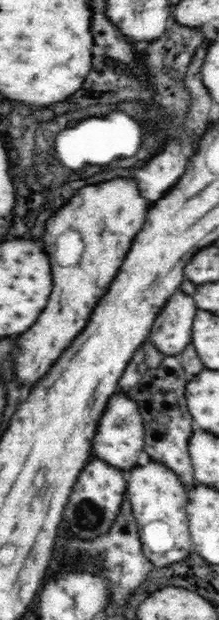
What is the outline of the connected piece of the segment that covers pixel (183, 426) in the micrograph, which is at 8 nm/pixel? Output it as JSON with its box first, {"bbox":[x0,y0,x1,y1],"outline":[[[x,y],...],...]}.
{"bbox":[126,355,196,489],"outline":[[[164,355],[157,368],[146,367],[143,370],[137,386],[131,387],[126,394],[136,402],[143,416],[146,431],[144,451],[151,456],[150,460],[165,464],[165,467],[170,468],[179,476],[184,487],[190,489],[196,484],[188,452],[195,422],[189,414],[185,400],[188,378],[176,356]]]}

